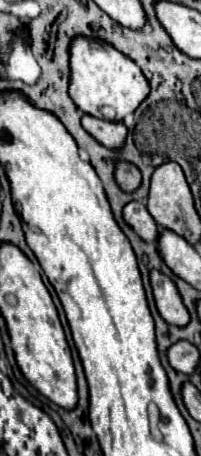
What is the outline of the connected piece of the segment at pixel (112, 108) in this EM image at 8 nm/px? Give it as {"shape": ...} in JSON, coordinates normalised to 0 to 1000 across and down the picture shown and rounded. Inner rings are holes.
{"shape":[[[368,81],[348,90],[338,208],[398,243],[458,257],[527,265],[607,265],[637,248],[667,248],[736,208],[736,178],[706,164],[697,147],[647,125],[567,107],[547,94],[448,81]]]}

